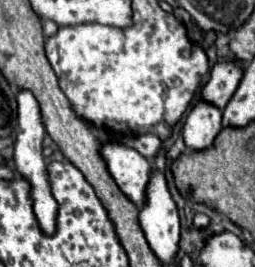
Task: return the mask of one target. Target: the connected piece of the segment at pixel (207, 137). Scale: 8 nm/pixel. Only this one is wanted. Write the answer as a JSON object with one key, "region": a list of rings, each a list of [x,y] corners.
{"region":[[[200,99],[188,113],[182,135],[188,149],[200,151],[212,145],[214,137],[222,129],[222,111],[212,103]]]}

